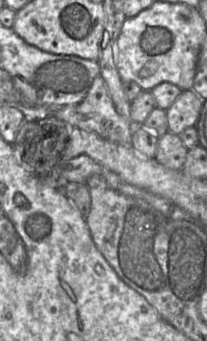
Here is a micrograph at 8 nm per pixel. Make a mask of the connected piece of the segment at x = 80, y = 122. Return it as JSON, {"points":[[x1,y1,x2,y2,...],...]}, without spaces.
{"points":[[100,74,95,77,81,102,58,107,51,115,66,125,94,132,106,140,131,145,133,124,116,111]]}

